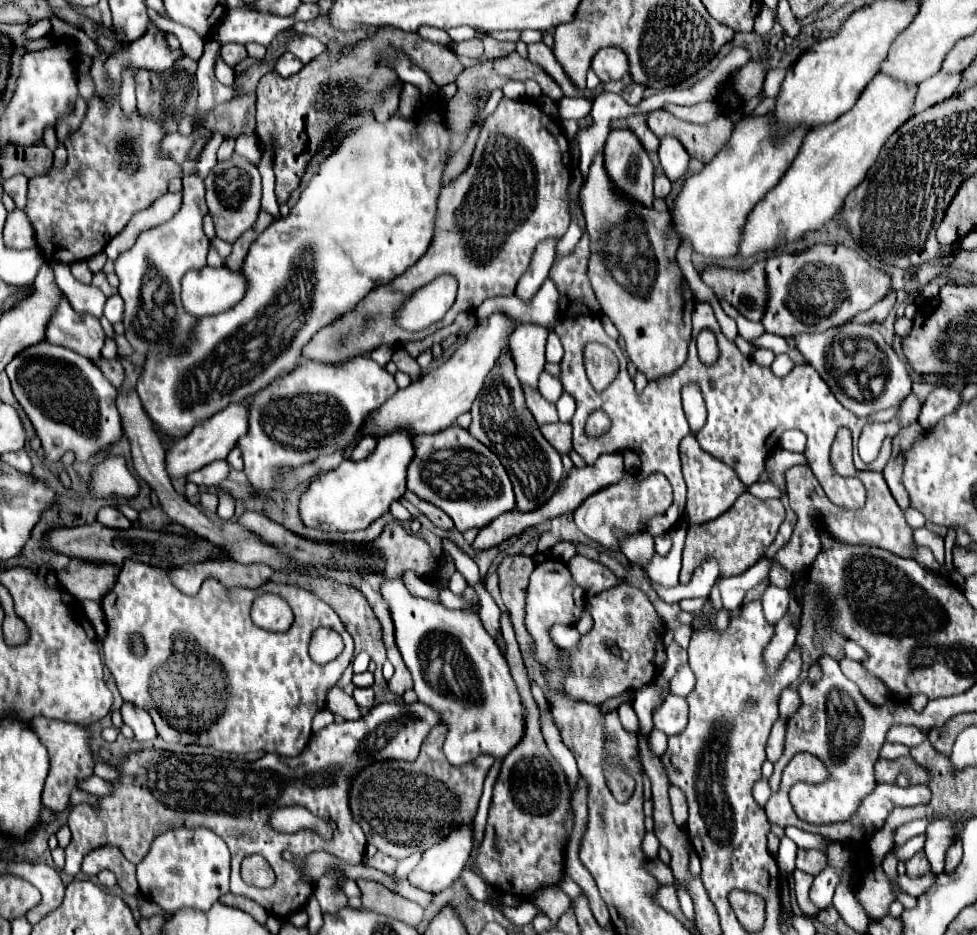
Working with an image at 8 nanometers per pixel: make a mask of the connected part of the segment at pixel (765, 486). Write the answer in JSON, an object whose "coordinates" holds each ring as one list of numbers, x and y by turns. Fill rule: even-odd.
{"coordinates":[[758,482,758,484,752,484,752,486,748,486,747,492,760,500,780,498,780,490,778,490,774,484,770,484,770,482]]}

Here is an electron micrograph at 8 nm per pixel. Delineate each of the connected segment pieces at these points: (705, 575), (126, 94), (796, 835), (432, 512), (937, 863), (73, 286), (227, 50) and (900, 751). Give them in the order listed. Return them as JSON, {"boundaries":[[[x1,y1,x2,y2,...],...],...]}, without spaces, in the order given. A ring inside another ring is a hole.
{"boundaries":[[[704,560,692,574,692,580,688,584,679,583,672,588,664,588,660,584,649,579,651,586,658,593,658,596,667,603,679,603,683,599,708,596,714,582,718,578,718,564,714,560]],[[130,72,124,74,122,82,122,92,120,92,120,108,124,112,124,118,130,120,136,110,136,96,134,96,134,76]],[[786,828,786,836,796,842,798,848,818,848,818,850,824,850,832,844,832,840,826,840,824,836,818,836,818,834,812,834,812,832,804,832,800,828]],[[406,492,404,494,434,526,438,526,438,528,442,528,442,530,452,530,454,528,454,522,446,516,446,512,442,512,440,508,436,508,436,506,432,506,432,504,428,504,428,502,424,502,424,500,420,500,414,492]],[[936,820,926,830,926,846,924,852,928,856,928,862,932,864,932,872,940,874,944,868,944,854,950,846,952,836,956,834,956,828,948,820]],[[50,264,54,270,54,278,58,280,58,288,64,290,66,298,70,300,72,308,78,314,94,314,96,318,102,318,102,308,106,304,106,296,102,294,102,290,98,290,96,286,86,286,80,284,72,272,68,264]],[[224,44,222,46,222,60,228,64,228,66,236,66,238,62,242,62,246,58,246,46,242,44]],[[886,742,886,744,882,746,880,758,894,760,894,758,900,758,900,756,904,756,904,754,908,754,908,752,910,752,910,748,906,748,904,744,890,744,890,742]]]}

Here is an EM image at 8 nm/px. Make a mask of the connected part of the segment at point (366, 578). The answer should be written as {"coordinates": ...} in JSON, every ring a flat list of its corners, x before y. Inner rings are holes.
{"coordinates":[[244,512,238,520,240,524,244,524,246,528,250,528,252,532,256,532,258,536,262,536,264,540,268,540,270,544,274,544,278,550,282,550,284,554,288,554,290,558,298,560,300,564,308,566,310,570,310,576,322,576,322,578,330,578,330,580,336,580,336,582,346,582,354,588,358,588,366,598,368,602,372,604,376,616,380,618,382,622,382,628,384,628,384,644,386,644,386,650,388,650,388,660,394,664,396,672,394,676,388,680,388,688,394,696,402,696,406,690,412,688,412,676,396,648,396,642,394,642,394,628,392,628,392,620,390,620,390,614,388,614,388,608,380,596,380,584,388,578,400,578,404,570,416,570,418,576,422,578,428,578,432,576,434,568,436,568,436,562,430,554,430,548,424,540,404,532,404,528,392,520,388,522,388,526,384,528,382,536,374,542,362,542,362,544,352,544,352,542,330,542,330,544,318,544,318,542,310,542,310,540,304,540,292,532,288,532,284,526,268,520,266,516,258,514,258,512]]}

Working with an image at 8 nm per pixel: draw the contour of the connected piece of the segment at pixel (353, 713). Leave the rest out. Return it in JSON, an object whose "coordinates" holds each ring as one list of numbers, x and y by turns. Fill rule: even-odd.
{"coordinates":[[334,686,330,690,330,694,326,696,326,708,330,712,342,716,344,720,358,720,358,718,362,718,356,700,352,696,344,694,344,690,340,690,338,686]]}

